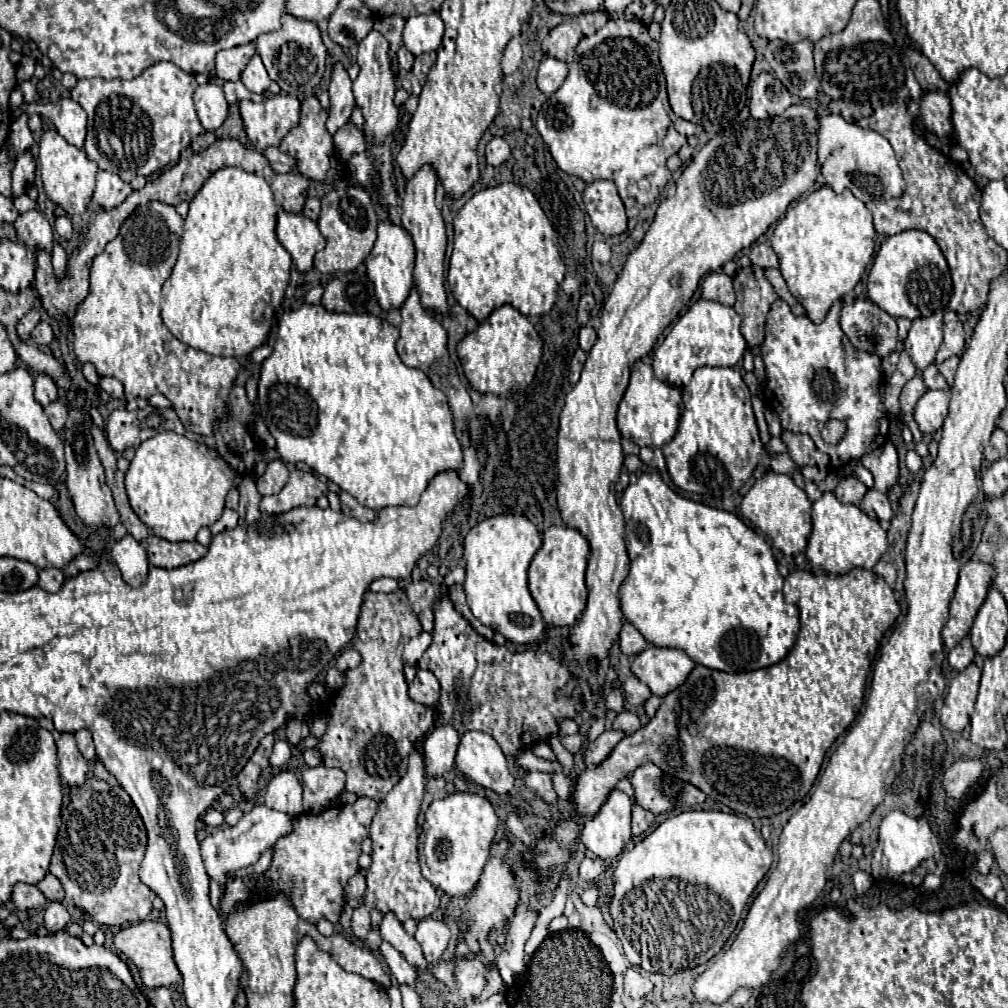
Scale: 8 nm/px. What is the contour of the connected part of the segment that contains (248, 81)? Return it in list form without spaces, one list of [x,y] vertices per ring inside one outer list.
[[[258,54],[248,62],[246,70],[242,72],[242,82],[250,92],[256,92],[256,94],[264,94],[268,90],[270,78],[268,78],[268,72]]]

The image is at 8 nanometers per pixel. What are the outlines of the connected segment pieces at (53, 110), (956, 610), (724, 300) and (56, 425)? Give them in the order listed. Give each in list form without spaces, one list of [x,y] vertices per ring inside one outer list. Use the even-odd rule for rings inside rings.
[[[58,98],[56,102],[42,104],[42,114],[48,118],[58,134],[72,146],[82,148],[86,138],[86,114],[84,108],[72,98]]]
[[[974,560],[962,566],[956,594],[950,604],[950,618],[942,628],[942,640],[946,648],[954,648],[964,636],[968,636],[974,616],[984,604],[990,586],[992,566]]]
[[[710,272],[702,282],[702,296],[724,306],[732,306],[736,301],[733,279],[724,272]]]
[[[52,402],[52,404],[48,404],[44,410],[46,410],[48,418],[50,418],[52,428],[54,428],[56,432],[63,430],[64,422],[66,422],[66,406],[60,404],[60,402]]]

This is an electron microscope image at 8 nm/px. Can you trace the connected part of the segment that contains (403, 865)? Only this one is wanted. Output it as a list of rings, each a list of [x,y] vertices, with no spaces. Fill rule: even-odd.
[[[418,750],[410,754],[408,772],[404,778],[386,794],[386,798],[378,804],[378,812],[370,826],[370,838],[372,838],[372,866],[366,870],[366,882],[368,890],[364,896],[364,904],[354,910],[352,916],[352,932],[364,940],[364,946],[370,950],[376,950],[380,944],[380,934],[372,930],[370,926],[370,910],[380,908],[382,912],[396,912],[396,918],[400,922],[414,918],[424,920],[428,918],[440,904],[440,898],[436,894],[436,888],[422,876],[420,864],[418,864],[418,812],[420,802],[424,798],[426,790],[426,774],[424,774],[424,760]]]

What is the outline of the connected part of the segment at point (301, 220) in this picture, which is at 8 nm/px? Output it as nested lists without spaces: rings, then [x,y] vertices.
[[[282,208],[278,210],[276,234],[280,244],[290,252],[298,272],[308,272],[312,268],[314,254],[326,244],[316,222],[304,214],[290,214]]]

